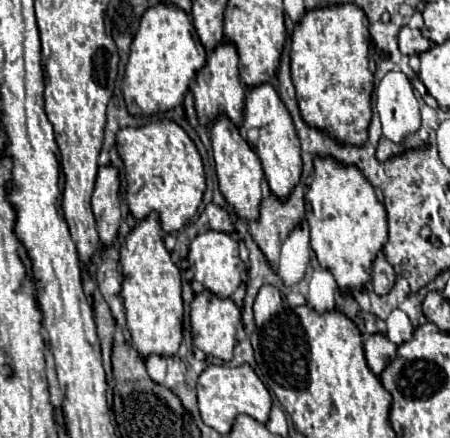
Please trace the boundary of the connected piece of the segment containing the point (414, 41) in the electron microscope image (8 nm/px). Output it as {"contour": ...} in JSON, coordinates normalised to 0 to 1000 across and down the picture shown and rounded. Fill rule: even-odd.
{"contour":[[[893,62],[884,98],[898,126],[933,126],[956,107],[956,94],[933,75],[933,66],[911,66],[911,62]]]}

